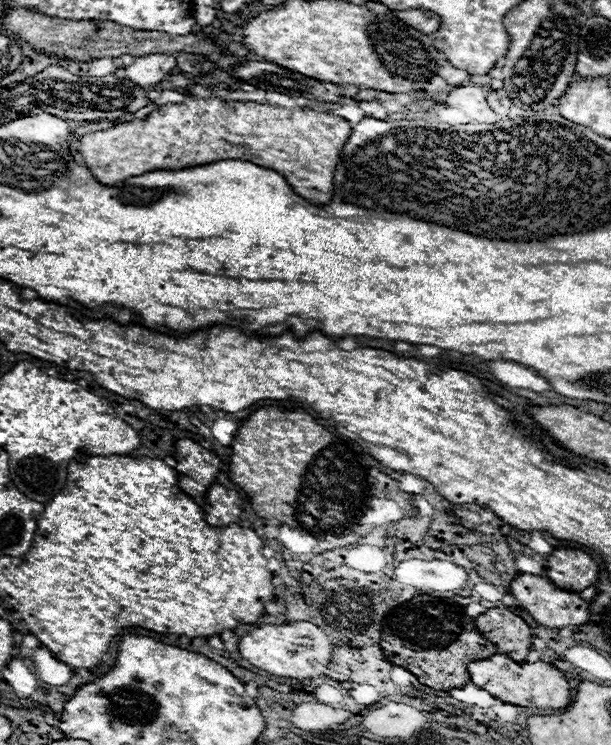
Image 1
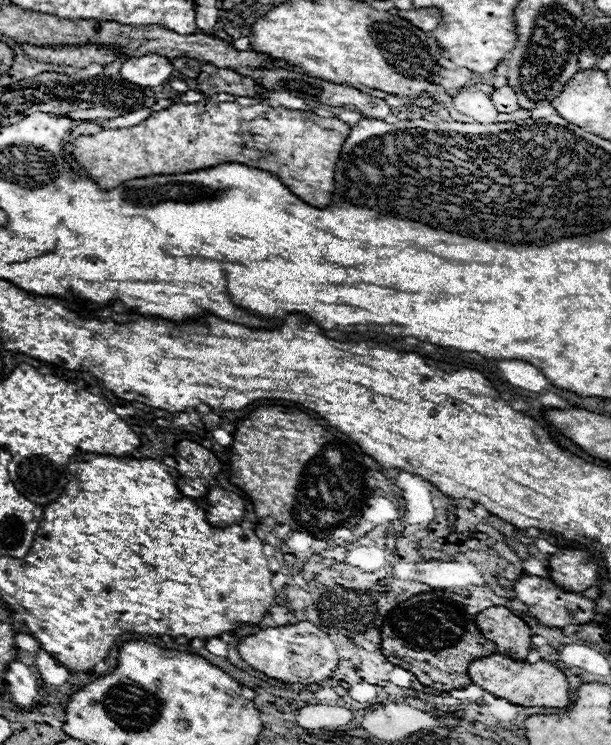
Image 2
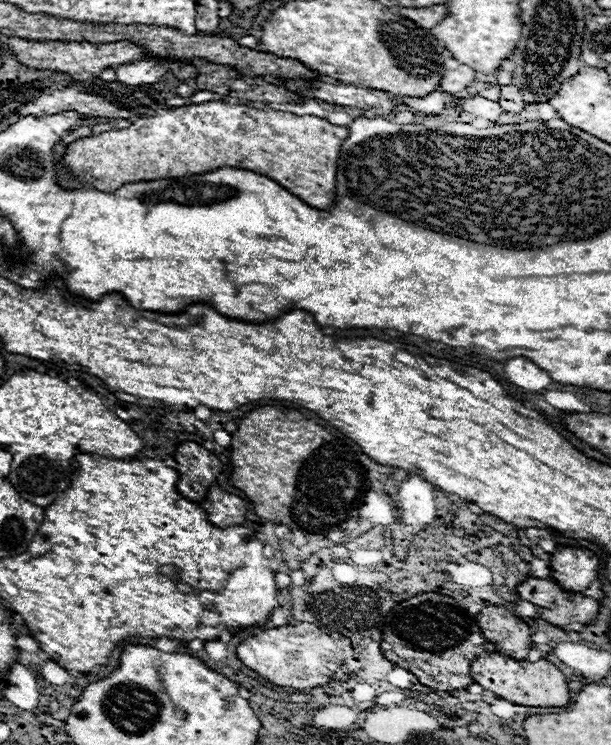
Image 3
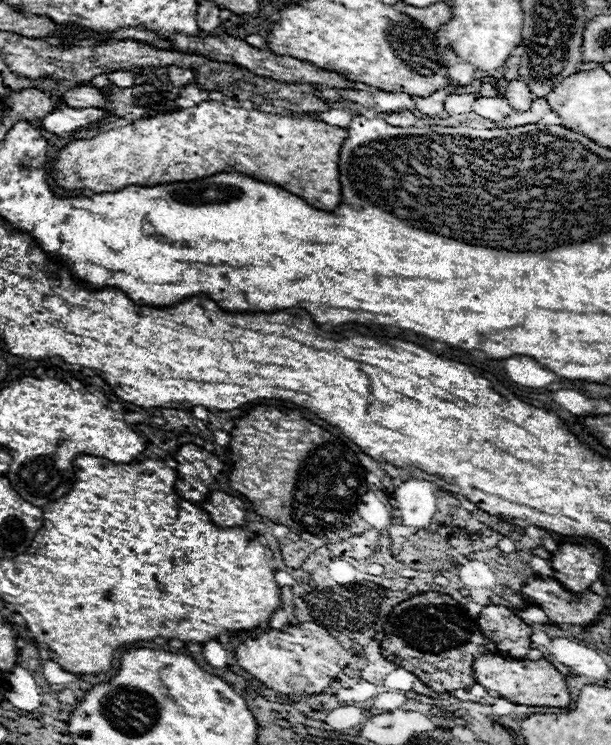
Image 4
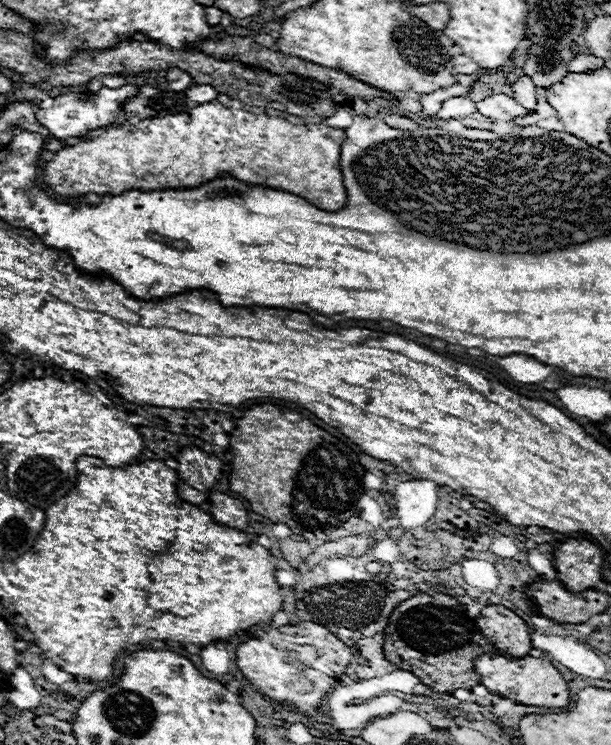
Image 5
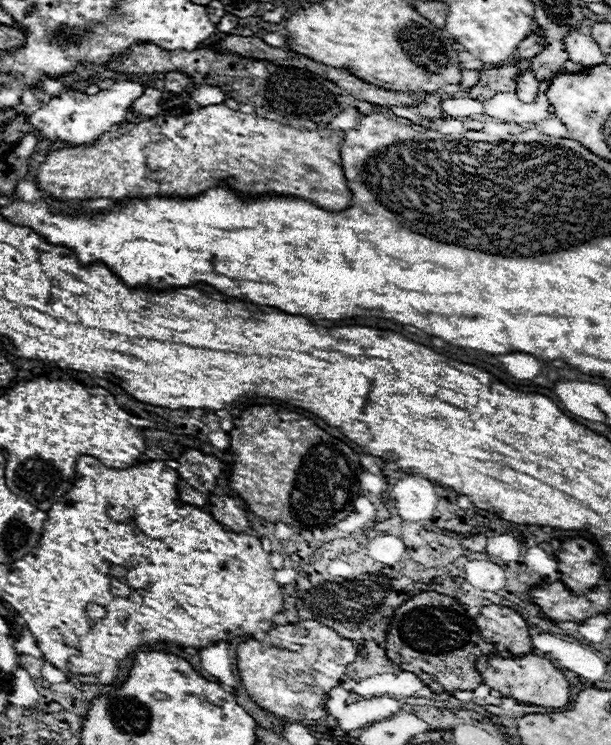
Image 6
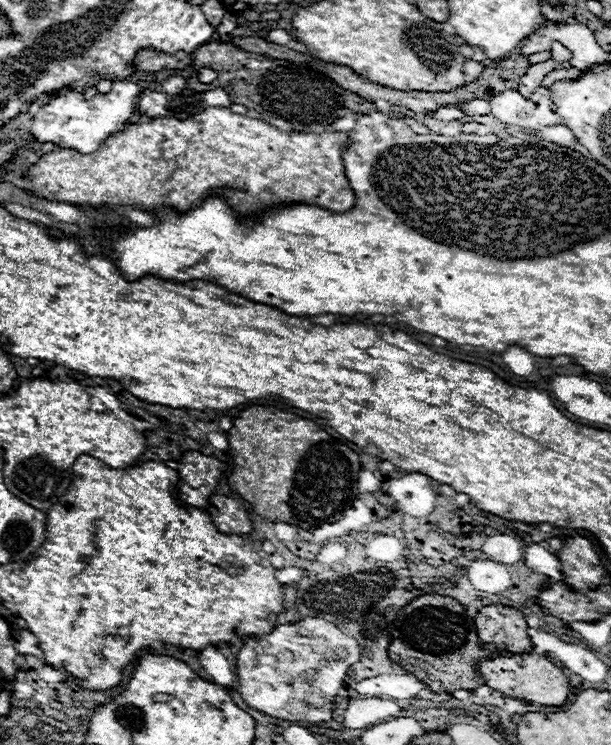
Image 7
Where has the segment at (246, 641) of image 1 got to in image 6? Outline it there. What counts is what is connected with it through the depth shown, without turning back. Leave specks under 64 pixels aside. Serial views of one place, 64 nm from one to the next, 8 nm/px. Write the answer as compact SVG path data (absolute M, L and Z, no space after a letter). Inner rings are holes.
M302 620L298 624L276 626L264 640L248 640L238 646L238 670L246 692L264 710L292 720L320 720L326 716L328 692L336 688L358 650L332 628Z

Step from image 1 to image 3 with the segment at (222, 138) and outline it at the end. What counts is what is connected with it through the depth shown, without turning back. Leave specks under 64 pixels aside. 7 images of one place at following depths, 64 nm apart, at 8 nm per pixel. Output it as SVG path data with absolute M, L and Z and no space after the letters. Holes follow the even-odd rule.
M212 100L140 118L130 128L80 138L68 146L64 164L80 182L102 192L114 192L128 182L194 176L222 166L236 166L270 176L306 204L326 210L334 204L336 162L346 138L346 126L318 116L296 116L272 108L262 110Z

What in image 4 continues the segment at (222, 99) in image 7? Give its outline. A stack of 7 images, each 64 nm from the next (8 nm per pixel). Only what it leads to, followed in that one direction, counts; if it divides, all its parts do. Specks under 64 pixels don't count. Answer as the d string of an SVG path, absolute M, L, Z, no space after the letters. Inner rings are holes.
M192 84L182 86L182 88L178 90L178 94L180 94L182 100L194 102L194 104L198 104L198 102L202 102L202 100L208 100L208 90L200 90L200 88L192 86Z

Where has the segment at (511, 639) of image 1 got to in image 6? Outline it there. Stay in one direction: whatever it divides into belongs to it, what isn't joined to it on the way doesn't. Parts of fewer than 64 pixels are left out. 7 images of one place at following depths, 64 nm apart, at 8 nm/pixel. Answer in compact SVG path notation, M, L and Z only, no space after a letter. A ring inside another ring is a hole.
M492 604L484 606L474 620L480 636L494 644L500 652L506 650L514 656L524 656L532 652L532 642L528 634L530 628L516 610Z

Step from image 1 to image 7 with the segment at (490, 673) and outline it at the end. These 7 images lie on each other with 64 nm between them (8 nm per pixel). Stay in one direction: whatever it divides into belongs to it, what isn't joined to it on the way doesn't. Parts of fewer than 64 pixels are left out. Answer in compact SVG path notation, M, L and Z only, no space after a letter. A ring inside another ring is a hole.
M536 652L480 660L478 672L484 676L484 682L490 688L494 688L510 698L526 700L530 704L540 704L540 706L562 706L568 700L570 684L568 684L566 674L556 664L552 664L546 656L536 654Z

